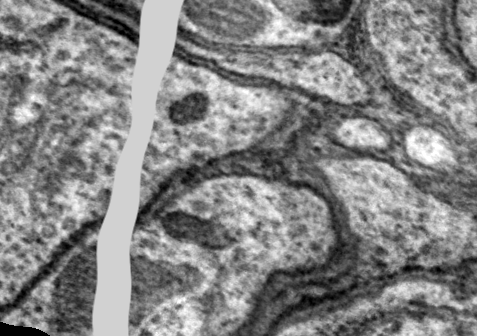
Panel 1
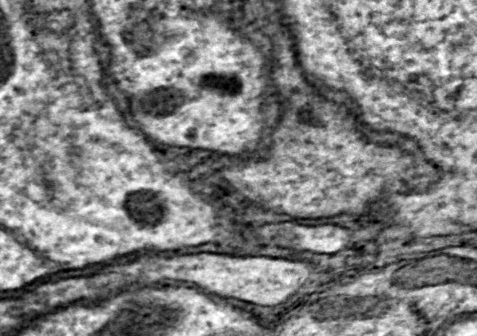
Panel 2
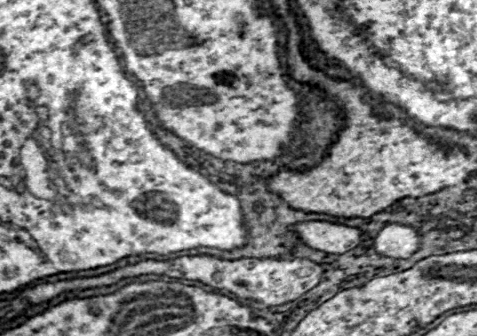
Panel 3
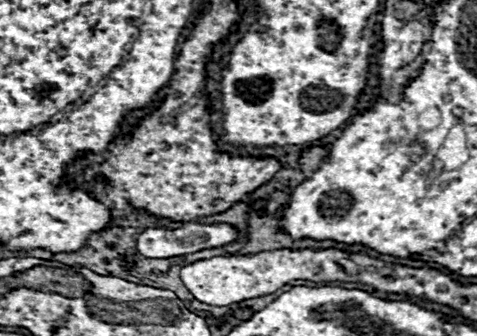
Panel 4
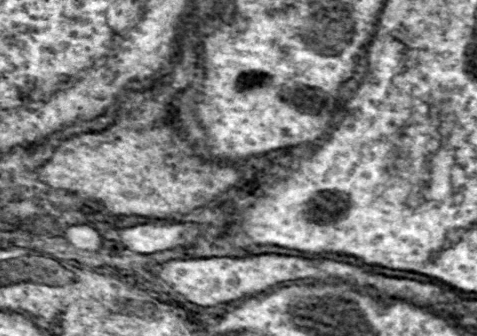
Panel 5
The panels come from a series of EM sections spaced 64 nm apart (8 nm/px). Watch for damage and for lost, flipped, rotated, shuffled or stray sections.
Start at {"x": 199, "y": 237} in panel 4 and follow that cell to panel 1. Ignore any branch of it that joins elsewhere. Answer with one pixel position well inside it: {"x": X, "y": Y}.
{"x": 368, "y": 136}

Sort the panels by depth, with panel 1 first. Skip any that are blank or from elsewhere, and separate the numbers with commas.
1, 3, 5, 2, 4

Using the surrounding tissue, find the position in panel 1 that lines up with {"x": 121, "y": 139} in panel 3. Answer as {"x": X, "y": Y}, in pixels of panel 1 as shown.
{"x": 106, "y": 159}

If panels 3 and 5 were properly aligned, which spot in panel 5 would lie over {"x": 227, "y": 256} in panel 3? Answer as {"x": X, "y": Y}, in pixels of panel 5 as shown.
{"x": 249, "y": 256}

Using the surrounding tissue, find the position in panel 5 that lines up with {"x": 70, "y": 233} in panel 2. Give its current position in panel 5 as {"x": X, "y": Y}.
{"x": 406, "y": 233}

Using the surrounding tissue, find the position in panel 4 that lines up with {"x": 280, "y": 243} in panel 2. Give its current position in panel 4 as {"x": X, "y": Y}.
{"x": 200, "y": 245}

